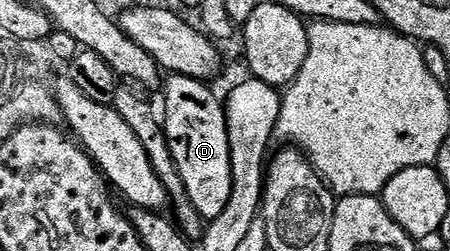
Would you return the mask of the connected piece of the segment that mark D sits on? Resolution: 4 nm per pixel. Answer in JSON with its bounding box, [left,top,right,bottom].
[161,74,233,222]

